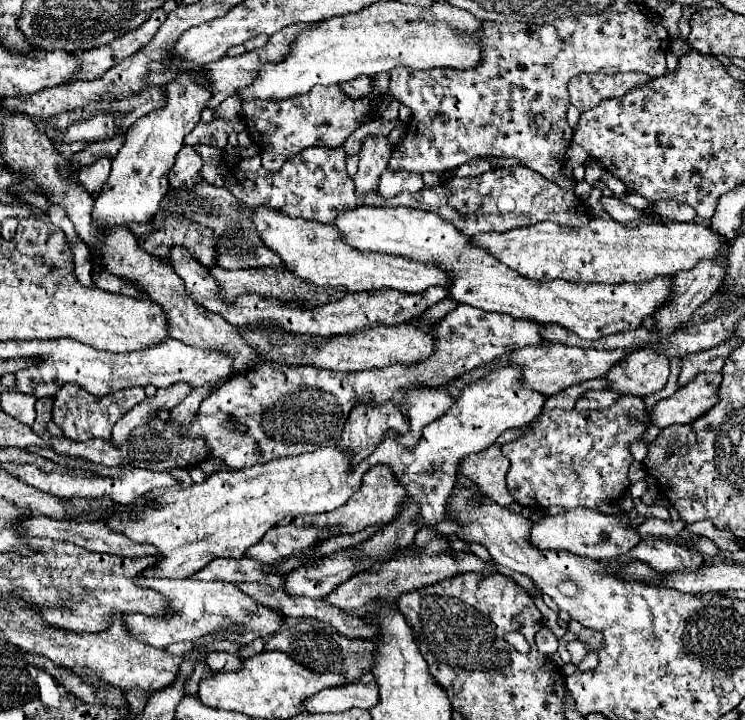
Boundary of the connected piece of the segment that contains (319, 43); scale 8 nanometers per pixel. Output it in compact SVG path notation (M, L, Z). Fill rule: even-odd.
M402 2L374 4L354 14L326 18L318 22L314 28L302 30L292 44L292 52L278 64L262 66L254 84L242 88L240 96L242 100L252 100L252 98L282 100L282 98L292 98L296 94L306 94L316 84L332 86L332 84L354 80L362 74L376 76L380 72L390 72L396 66L406 66L412 70L428 70L428 68L470 70L478 66L478 62L482 60L482 44L480 44L482 26L484 20L474 18L474 14L470 14L468 10L448 6L448 2L434 2L432 6L414 6Z

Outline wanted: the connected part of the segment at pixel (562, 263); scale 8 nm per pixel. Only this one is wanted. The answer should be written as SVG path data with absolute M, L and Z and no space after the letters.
M592 218L582 228L568 228L558 226L554 222L538 222L534 226L514 228L508 232L488 232L488 234L476 234L470 238L474 246L484 248L490 256L494 256L498 262L510 266L520 276L526 276L530 280L548 282L548 280L566 280L566 282L578 282L578 284L620 284L620 282L648 282L656 276L668 276L672 278L680 270L690 270L696 266L700 258L714 258L718 250L724 248L718 234L708 230L708 226L702 224L686 224L686 222L672 222L668 224L642 224L638 228L626 228L616 220L602 220Z

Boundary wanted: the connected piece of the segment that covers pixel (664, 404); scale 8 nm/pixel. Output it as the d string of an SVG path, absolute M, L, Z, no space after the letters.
M722 372L698 374L688 386L678 388L674 396L660 400L654 408L648 408L652 424L666 428L672 424L688 424L706 414L714 404L718 404L718 386L722 382Z

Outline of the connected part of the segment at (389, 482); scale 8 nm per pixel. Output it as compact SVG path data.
M378 464L372 466L366 472L366 478L362 480L362 488L338 510L334 512L326 512L326 514L318 514L318 516L310 516L310 523L308 523L308 516L296 518L292 520L294 524L304 524L304 526L335 526L336 535L354 534L364 530L366 526L378 524L378 522L390 522L402 508L402 502L406 500L406 488L398 482L398 478L394 476L394 472L390 470L390 466L386 464Z

